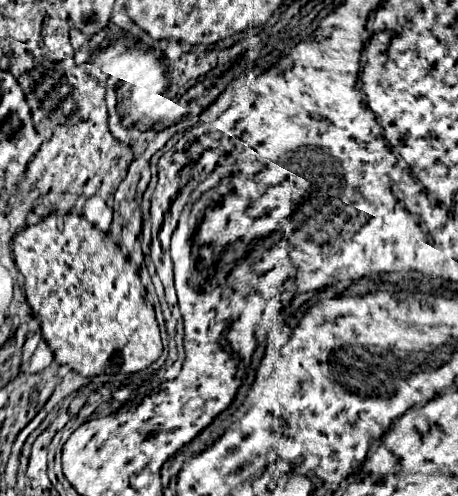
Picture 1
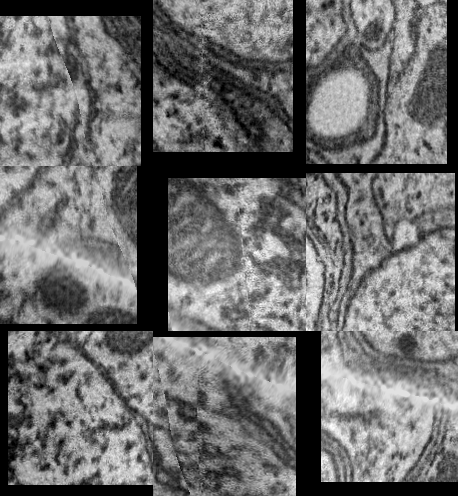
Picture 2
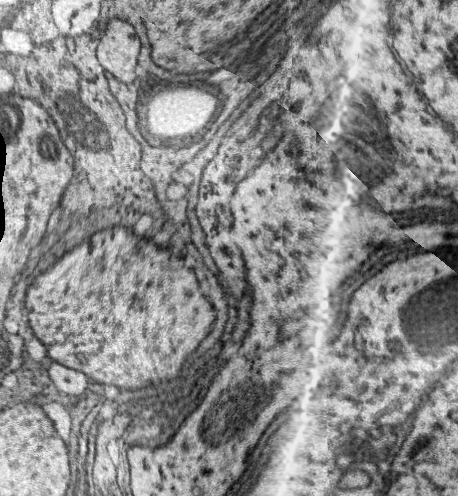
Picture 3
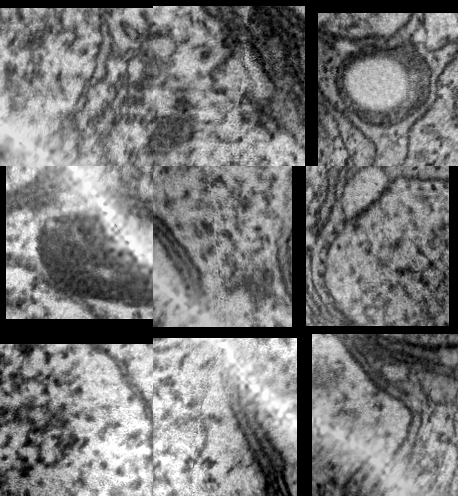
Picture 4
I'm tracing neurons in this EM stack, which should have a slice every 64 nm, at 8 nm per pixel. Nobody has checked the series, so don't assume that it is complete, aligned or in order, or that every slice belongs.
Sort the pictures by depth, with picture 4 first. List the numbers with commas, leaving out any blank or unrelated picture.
4, 3, 2, 1

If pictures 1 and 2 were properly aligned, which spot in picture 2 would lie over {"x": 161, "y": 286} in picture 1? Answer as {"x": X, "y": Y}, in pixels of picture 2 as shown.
{"x": 337, "y": 289}

